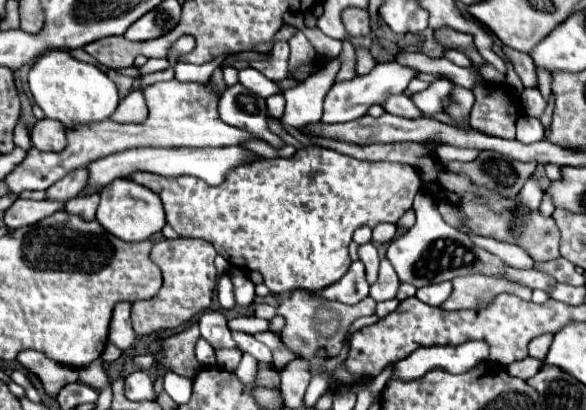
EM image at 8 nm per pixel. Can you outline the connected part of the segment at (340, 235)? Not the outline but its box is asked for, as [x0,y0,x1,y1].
[132,149,422,293]

